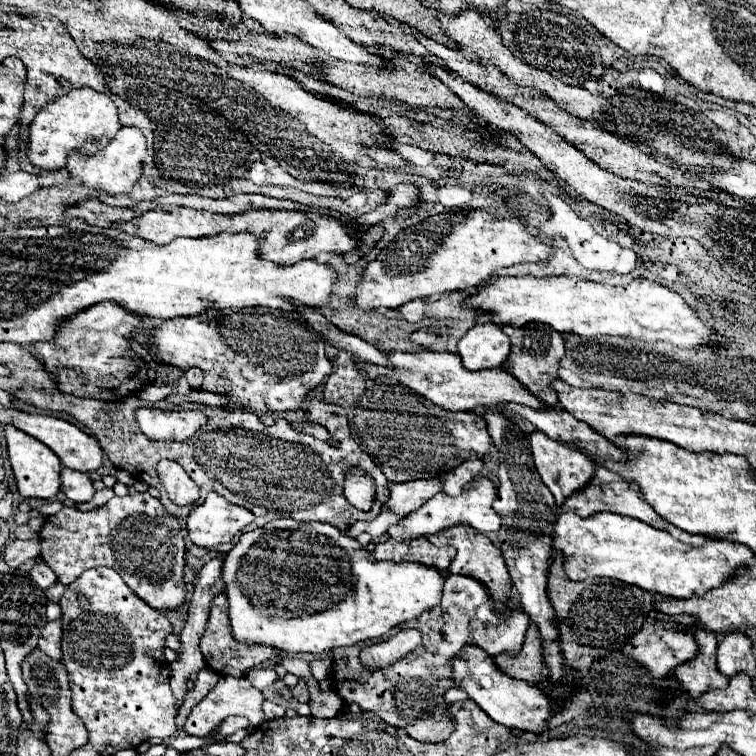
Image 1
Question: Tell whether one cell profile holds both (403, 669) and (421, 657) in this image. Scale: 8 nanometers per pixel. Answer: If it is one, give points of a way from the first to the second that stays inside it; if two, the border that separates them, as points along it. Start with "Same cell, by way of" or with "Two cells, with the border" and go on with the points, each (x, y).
Same cell, by way of (414, 669)

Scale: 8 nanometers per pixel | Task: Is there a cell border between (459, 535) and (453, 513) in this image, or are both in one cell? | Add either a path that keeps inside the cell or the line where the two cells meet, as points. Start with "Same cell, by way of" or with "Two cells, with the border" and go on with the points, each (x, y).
Two cells, with the border (431, 534), (439, 533), (443, 529), (449, 529), (449, 527), (455, 525), (468, 525), (471, 526), (471, 529), (476, 529), (479, 533), (487, 535)

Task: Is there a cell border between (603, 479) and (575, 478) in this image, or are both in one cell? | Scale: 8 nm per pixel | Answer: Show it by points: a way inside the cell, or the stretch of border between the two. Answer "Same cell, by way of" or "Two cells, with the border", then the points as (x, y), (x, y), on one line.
Two cells, with the border (557, 506), (561, 506), (574, 492), (581, 490), (588, 484), (594, 477), (597, 464)

